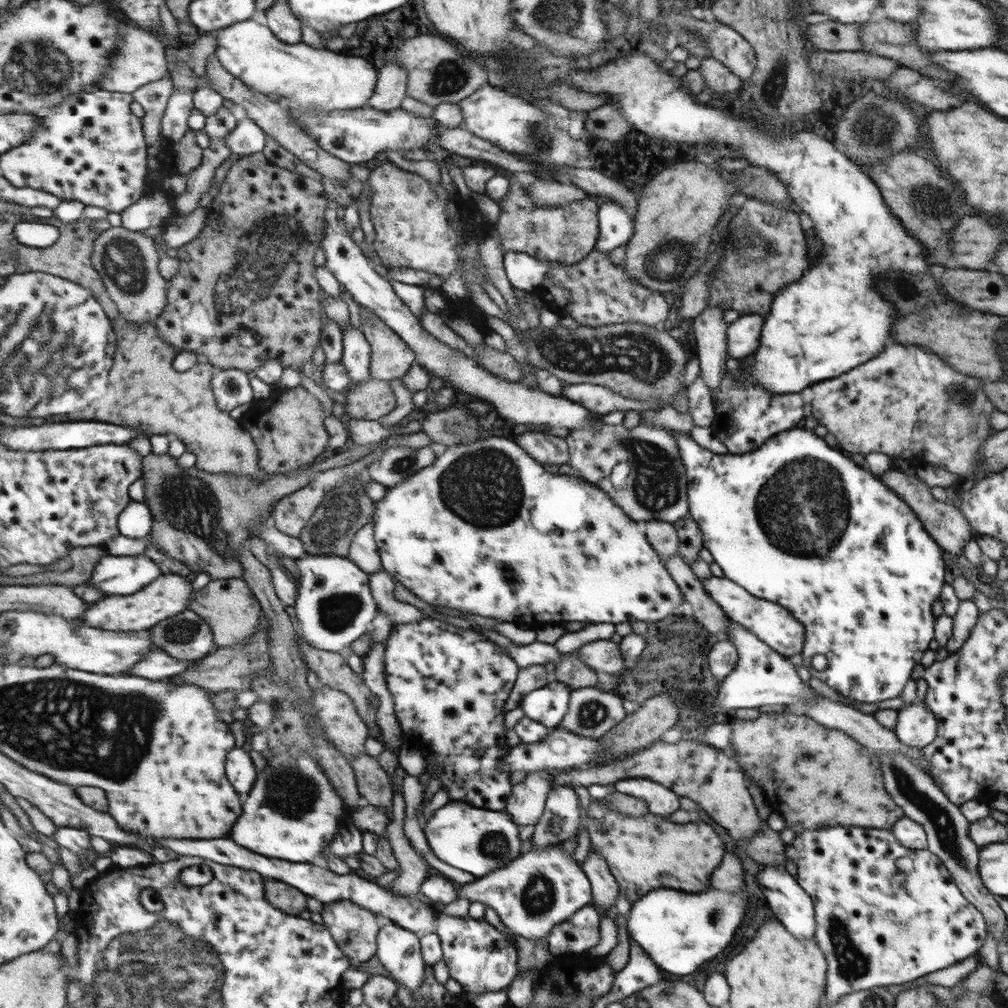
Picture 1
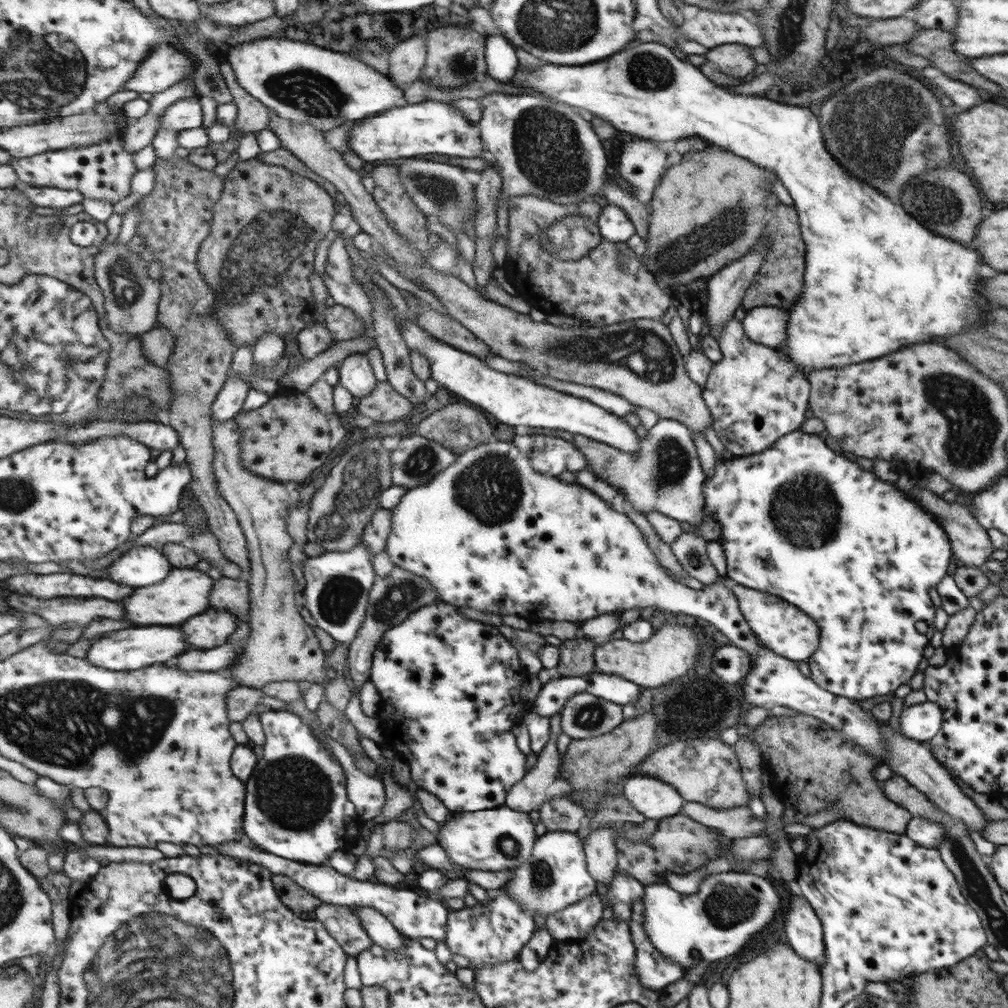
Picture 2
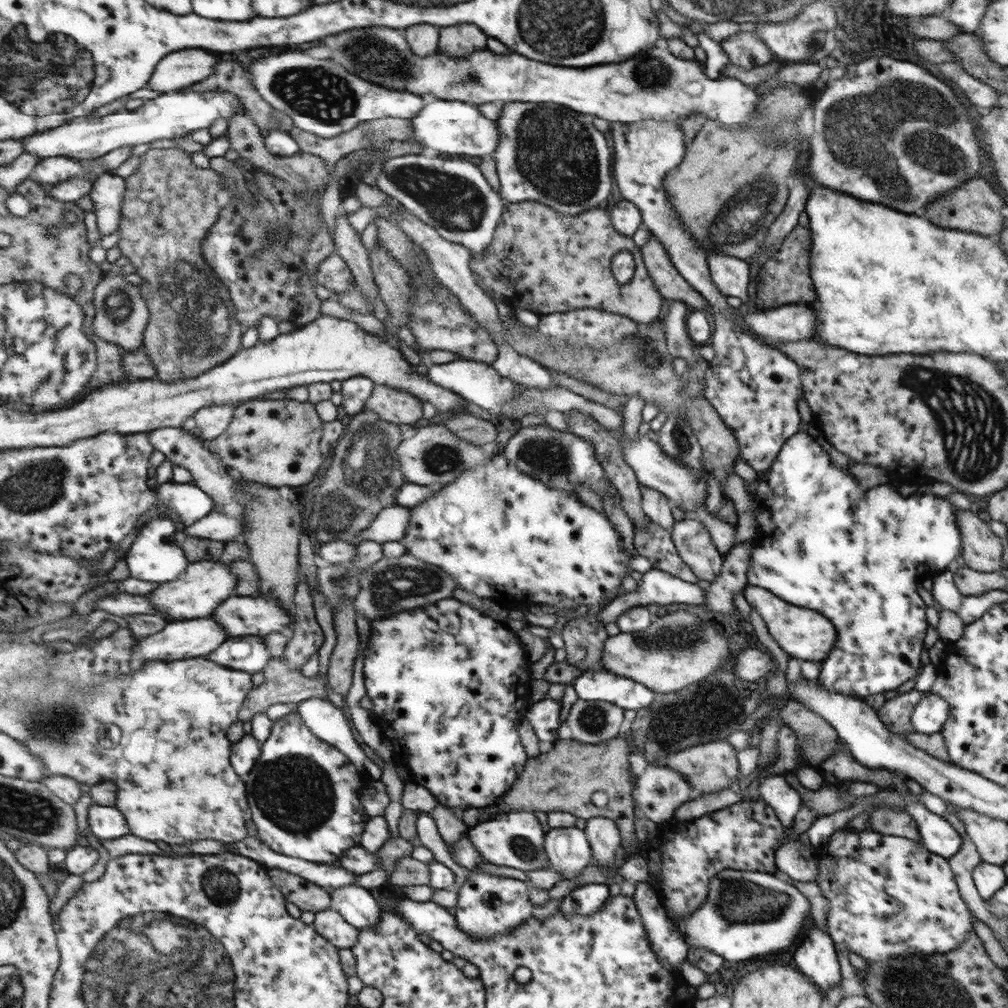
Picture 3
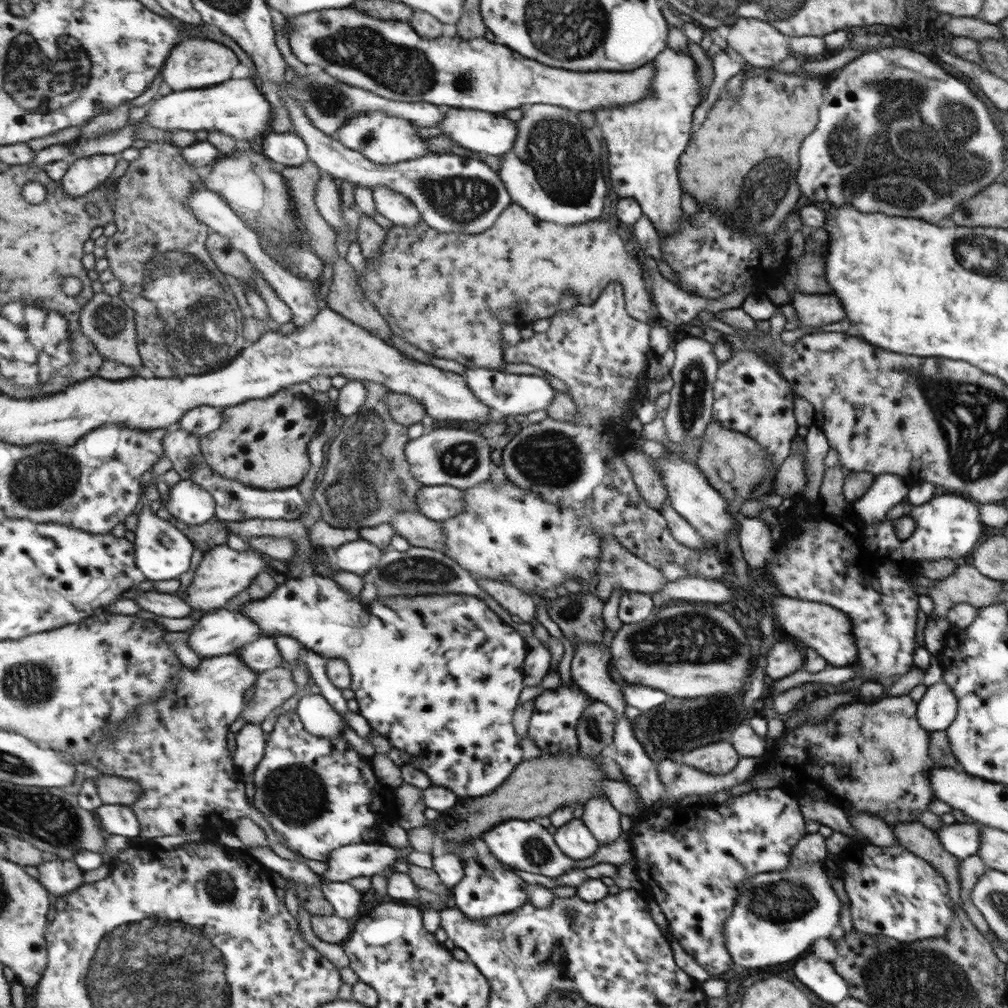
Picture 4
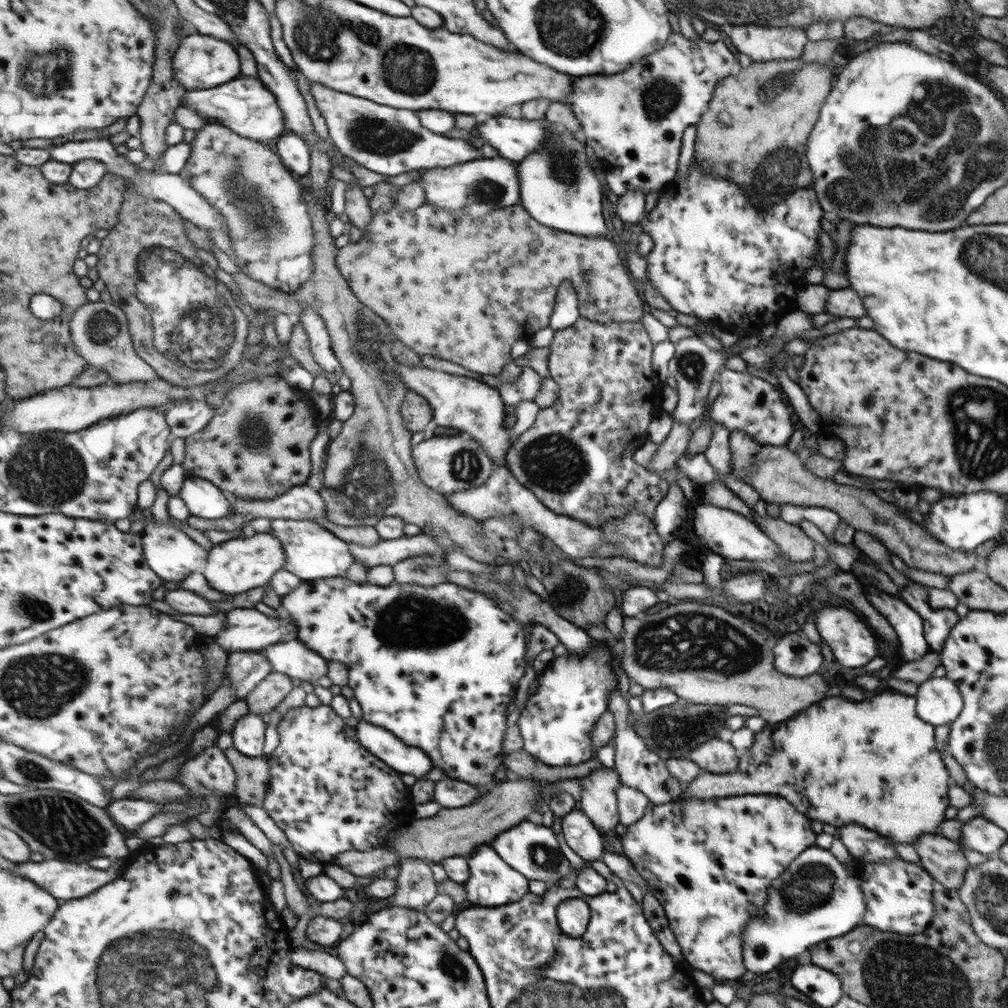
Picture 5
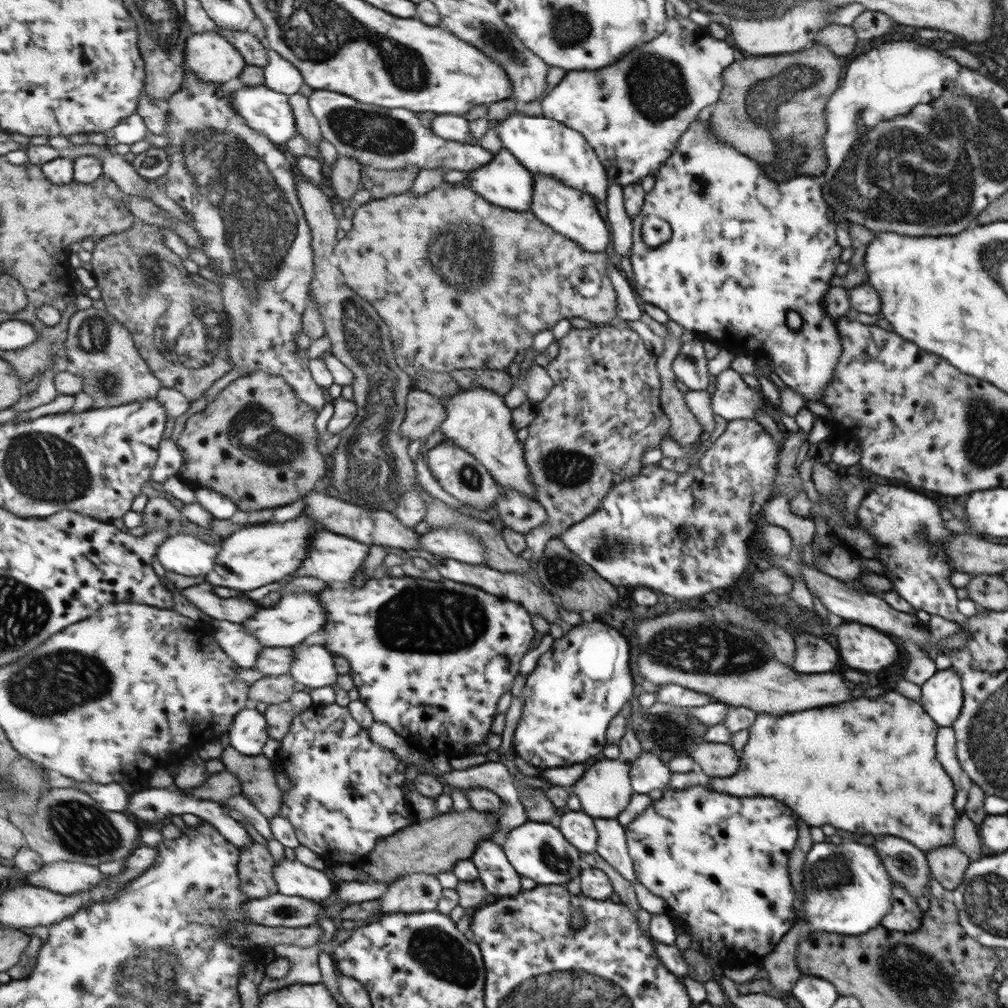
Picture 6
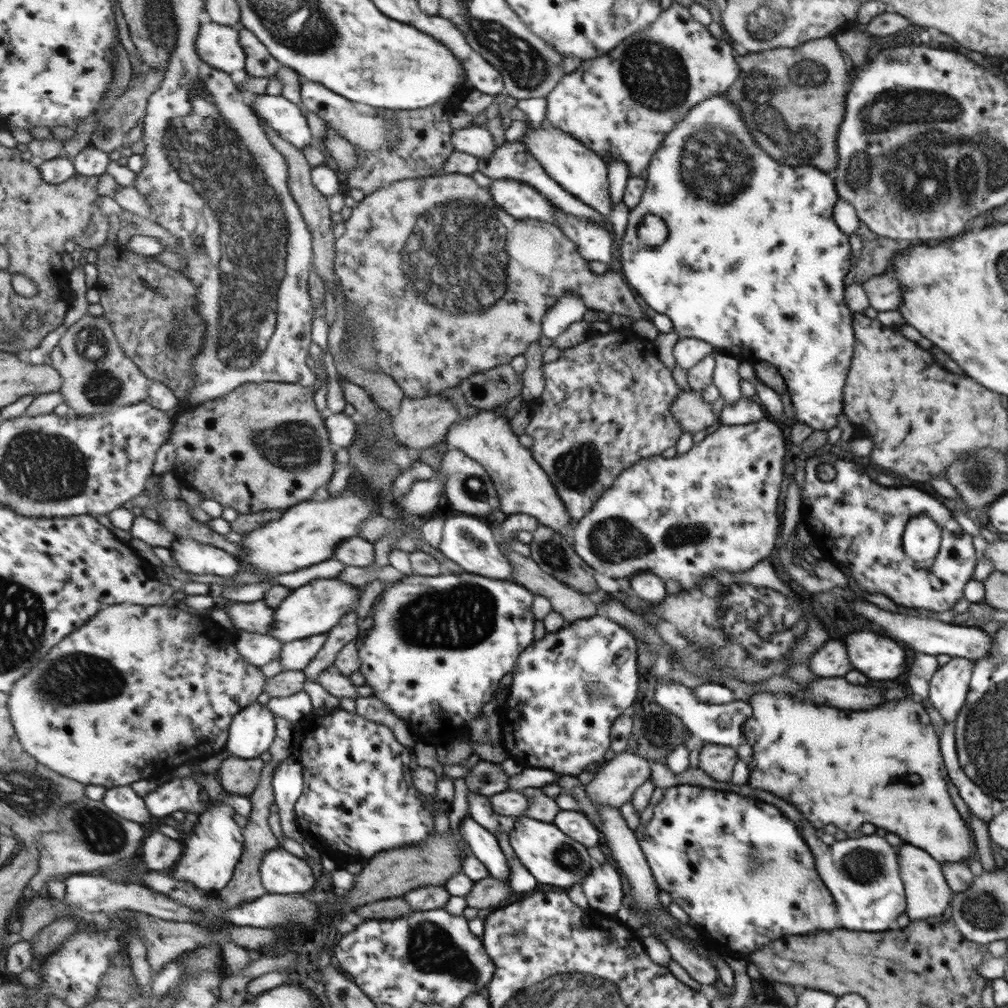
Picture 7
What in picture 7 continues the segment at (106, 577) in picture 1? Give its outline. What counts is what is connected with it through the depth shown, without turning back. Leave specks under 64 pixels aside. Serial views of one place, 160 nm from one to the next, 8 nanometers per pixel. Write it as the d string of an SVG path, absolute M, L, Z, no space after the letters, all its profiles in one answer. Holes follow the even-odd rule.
M181 537L170 549L179 568L193 574L215 574L231 578L242 572L240 560L230 552L213 544L201 544L190 537Z

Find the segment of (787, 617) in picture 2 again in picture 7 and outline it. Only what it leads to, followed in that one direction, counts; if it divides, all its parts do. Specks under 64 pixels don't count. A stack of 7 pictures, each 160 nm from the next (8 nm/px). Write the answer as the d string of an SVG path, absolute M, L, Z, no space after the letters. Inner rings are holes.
M855 632L845 638L851 664L874 681L894 681L905 670L905 652L889 638L873 632Z

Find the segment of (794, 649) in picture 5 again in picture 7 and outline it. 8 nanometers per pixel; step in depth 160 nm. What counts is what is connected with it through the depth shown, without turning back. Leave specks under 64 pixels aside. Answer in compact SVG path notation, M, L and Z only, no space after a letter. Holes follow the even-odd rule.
M831 640L821 646L817 654L808 660L809 670L821 678L841 677L851 668L845 654L845 646L837 640Z

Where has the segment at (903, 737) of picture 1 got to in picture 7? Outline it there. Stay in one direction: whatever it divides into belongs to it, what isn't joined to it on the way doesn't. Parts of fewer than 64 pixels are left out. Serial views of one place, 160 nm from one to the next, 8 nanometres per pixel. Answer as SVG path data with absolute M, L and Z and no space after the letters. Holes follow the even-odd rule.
M951 657L929 679L928 700L933 710L940 714L943 723L953 722L966 704L970 676L973 674L971 666L969 660Z

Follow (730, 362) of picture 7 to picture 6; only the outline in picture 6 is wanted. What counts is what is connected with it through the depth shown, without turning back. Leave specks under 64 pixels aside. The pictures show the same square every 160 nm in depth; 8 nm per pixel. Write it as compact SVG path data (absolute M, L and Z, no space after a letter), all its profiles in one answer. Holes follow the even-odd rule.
M731 367L713 378L715 384L710 395L713 414L721 416L727 422L735 419L755 420L759 413L770 414L765 412L765 402L761 394L747 388Z

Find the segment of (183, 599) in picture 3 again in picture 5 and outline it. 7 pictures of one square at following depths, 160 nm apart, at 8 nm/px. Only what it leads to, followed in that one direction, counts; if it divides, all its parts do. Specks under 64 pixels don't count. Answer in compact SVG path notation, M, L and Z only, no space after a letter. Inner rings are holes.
M273 533L246 534L213 546L203 571L208 583L219 592L235 595L253 588L265 587L270 584L276 572L286 566L286 550L284 544Z

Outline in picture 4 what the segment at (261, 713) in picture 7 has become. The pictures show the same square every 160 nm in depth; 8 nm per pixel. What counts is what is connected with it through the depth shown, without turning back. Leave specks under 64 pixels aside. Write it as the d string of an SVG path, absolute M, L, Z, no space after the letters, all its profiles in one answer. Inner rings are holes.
M246 721L240 731L236 733L238 744L234 754L234 765L241 775L257 771L257 767L264 759L268 745L267 733L260 724Z

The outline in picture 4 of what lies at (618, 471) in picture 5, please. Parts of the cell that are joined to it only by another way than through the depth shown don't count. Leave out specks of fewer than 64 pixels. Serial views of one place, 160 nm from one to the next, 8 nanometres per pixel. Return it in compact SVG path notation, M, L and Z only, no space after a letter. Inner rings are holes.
M618 282L607 284L593 304L577 304L569 310L555 311L549 320L545 332L534 332L529 339L508 345L505 349L505 359L515 364L531 364L559 378L567 386L568 395L578 408L576 421L546 417L530 426L522 426L519 433L502 448L501 466L505 469L507 480L530 489L531 492L537 492L542 500L550 501L551 504L568 506L574 508L575 512L581 512L601 538L611 535L625 550L659 570L665 562L674 562L685 568L689 577L721 580L724 564L719 560L715 549L709 547L703 551L696 551L679 544L671 536L666 520L660 512L646 503L625 463L623 454L630 440L627 434L629 430L625 425L634 417L634 408L632 405L631 409L623 409L623 404L639 392L641 382L645 380L643 364L649 352L647 322L635 320L626 312L623 290Z

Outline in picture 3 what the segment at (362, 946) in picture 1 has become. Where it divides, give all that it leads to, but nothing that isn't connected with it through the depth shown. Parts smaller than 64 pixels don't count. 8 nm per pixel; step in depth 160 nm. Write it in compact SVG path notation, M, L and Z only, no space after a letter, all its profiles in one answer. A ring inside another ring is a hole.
M334 907L315 914L313 925L317 930L342 949L352 949L360 935L360 929L349 924Z

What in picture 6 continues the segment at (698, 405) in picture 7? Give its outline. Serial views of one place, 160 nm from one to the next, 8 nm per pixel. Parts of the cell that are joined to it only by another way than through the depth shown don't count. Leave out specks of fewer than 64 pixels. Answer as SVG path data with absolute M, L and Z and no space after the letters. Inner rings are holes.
M672 320L666 321L664 325L667 335L664 337L661 355L657 358L657 372L661 380L659 402L670 422L668 436L679 446L689 448L703 433L703 428L687 408L684 393L675 387L676 377L671 368L673 359L680 349L680 336L684 328Z

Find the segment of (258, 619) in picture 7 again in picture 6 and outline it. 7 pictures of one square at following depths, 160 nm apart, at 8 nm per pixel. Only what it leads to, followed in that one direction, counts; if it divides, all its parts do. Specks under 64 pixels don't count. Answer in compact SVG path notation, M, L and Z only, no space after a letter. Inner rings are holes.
M206 580L201 584L183 589L181 593L196 608L213 619L228 620L237 624L245 623L262 609L260 602L252 601L249 598L221 598L217 596L214 586Z

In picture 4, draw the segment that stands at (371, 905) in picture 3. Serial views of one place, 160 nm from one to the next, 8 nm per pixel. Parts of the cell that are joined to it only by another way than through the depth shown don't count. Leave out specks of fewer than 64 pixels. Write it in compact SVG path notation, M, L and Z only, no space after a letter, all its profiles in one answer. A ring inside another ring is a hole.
M321 882L320 889L325 893L327 900L330 900L335 907L335 915L355 922L361 918L359 910L365 901L364 895L347 882Z

